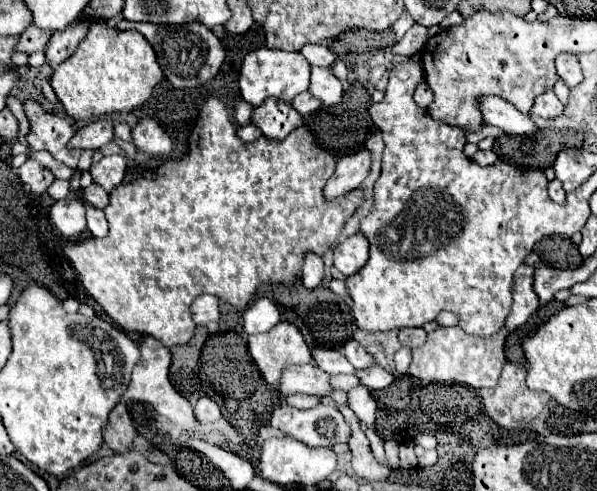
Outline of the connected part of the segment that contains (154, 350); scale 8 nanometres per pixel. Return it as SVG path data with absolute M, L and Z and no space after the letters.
M145 336L145 340L141 342L139 348L141 348L141 360L139 360L139 364L135 366L135 370L131 374L131 386L123 394L123 398L151 404L157 410L157 414L169 418L173 424L177 424L185 430L191 430L191 432L203 430L203 424L195 422L195 410L193 410L191 402L187 398L183 398L169 382L169 364L171 364L169 348L165 348L159 340L155 340L151 336Z

